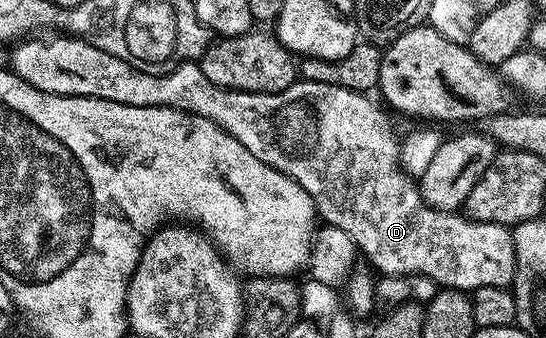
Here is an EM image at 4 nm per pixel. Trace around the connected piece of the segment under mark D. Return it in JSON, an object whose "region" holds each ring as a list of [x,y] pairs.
{"region":[[[58,36],[44,46],[30,48],[26,40],[26,70],[18,73],[28,84],[49,94],[67,94],[73,98],[103,98],[125,106],[167,106],[210,120],[228,132],[256,160],[286,174],[300,184],[303,195],[314,203],[317,217],[325,225],[348,232],[357,249],[383,275],[419,274],[430,277],[439,287],[448,290],[473,292],[493,286],[509,287],[517,266],[514,236],[507,227],[491,222],[473,222],[458,212],[436,210],[428,205],[419,187],[398,165],[399,139],[394,139],[382,123],[382,114],[369,102],[365,93],[333,86],[327,82],[296,80],[288,88],[275,94],[249,94],[243,90],[225,90],[214,86],[204,76],[198,62],[184,62],[167,74],[140,72],[123,58],[100,52],[92,44],[78,38]]]}

